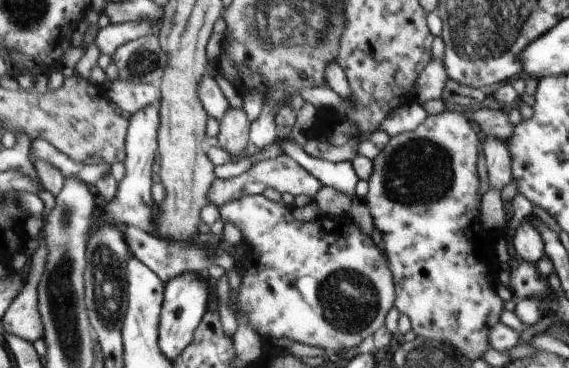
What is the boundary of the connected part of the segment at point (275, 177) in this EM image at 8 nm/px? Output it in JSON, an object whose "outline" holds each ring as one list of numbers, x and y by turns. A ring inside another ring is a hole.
{"outline":[[278,155,276,158,254,163,246,172,229,179,216,179,211,182,208,190,208,202,214,206,238,200,243,196,260,195,264,189,273,188,279,193,288,192,292,196,306,195,312,197,322,186,309,172,306,172,288,155]]}

